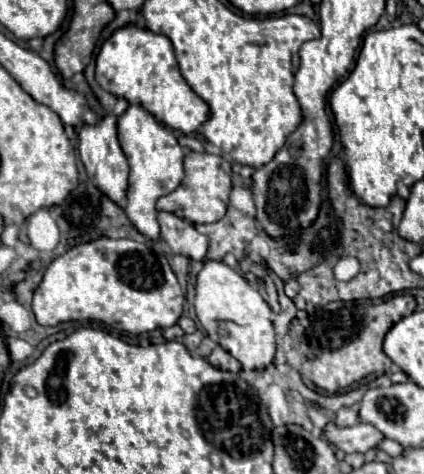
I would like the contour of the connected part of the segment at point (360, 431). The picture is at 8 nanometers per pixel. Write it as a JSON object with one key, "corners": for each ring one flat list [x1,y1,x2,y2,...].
{"corners":[[332,422,326,426,326,438,346,454,350,452,368,452,370,448,380,448,382,434,372,424,354,424,350,428,334,428]]}

